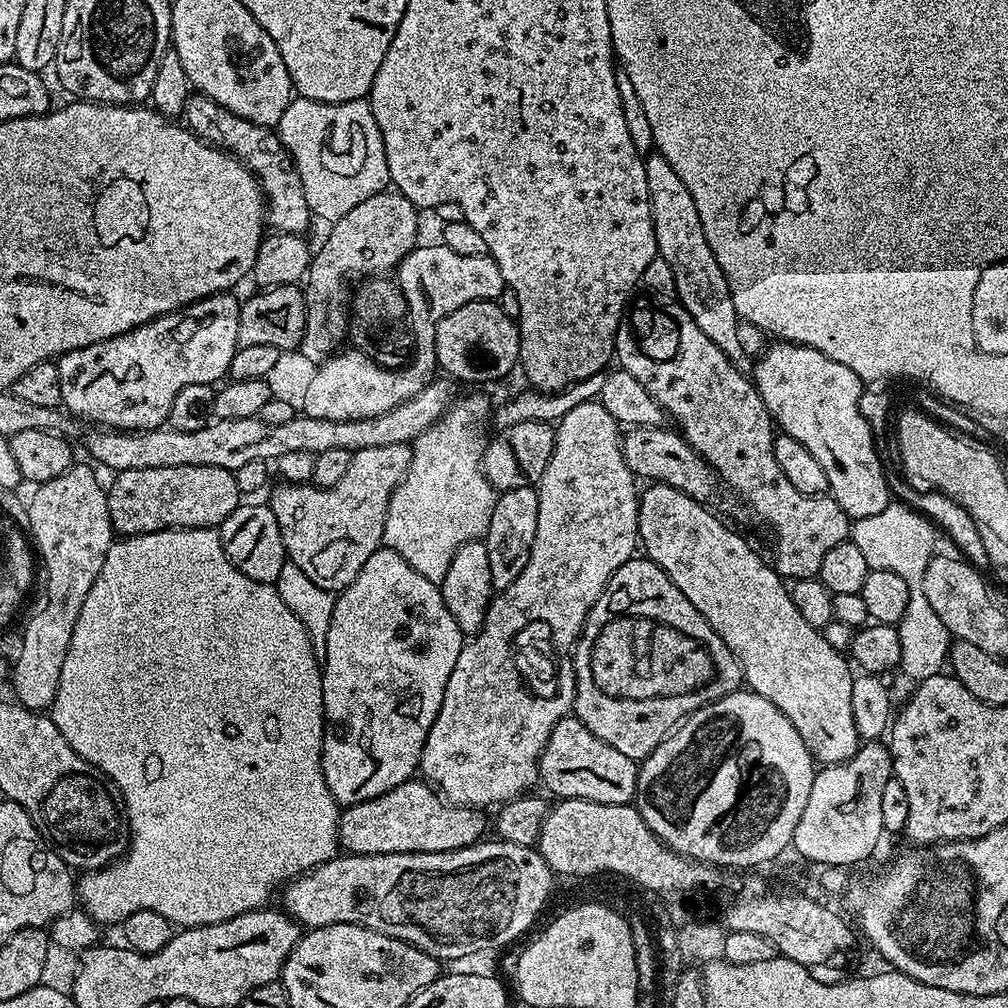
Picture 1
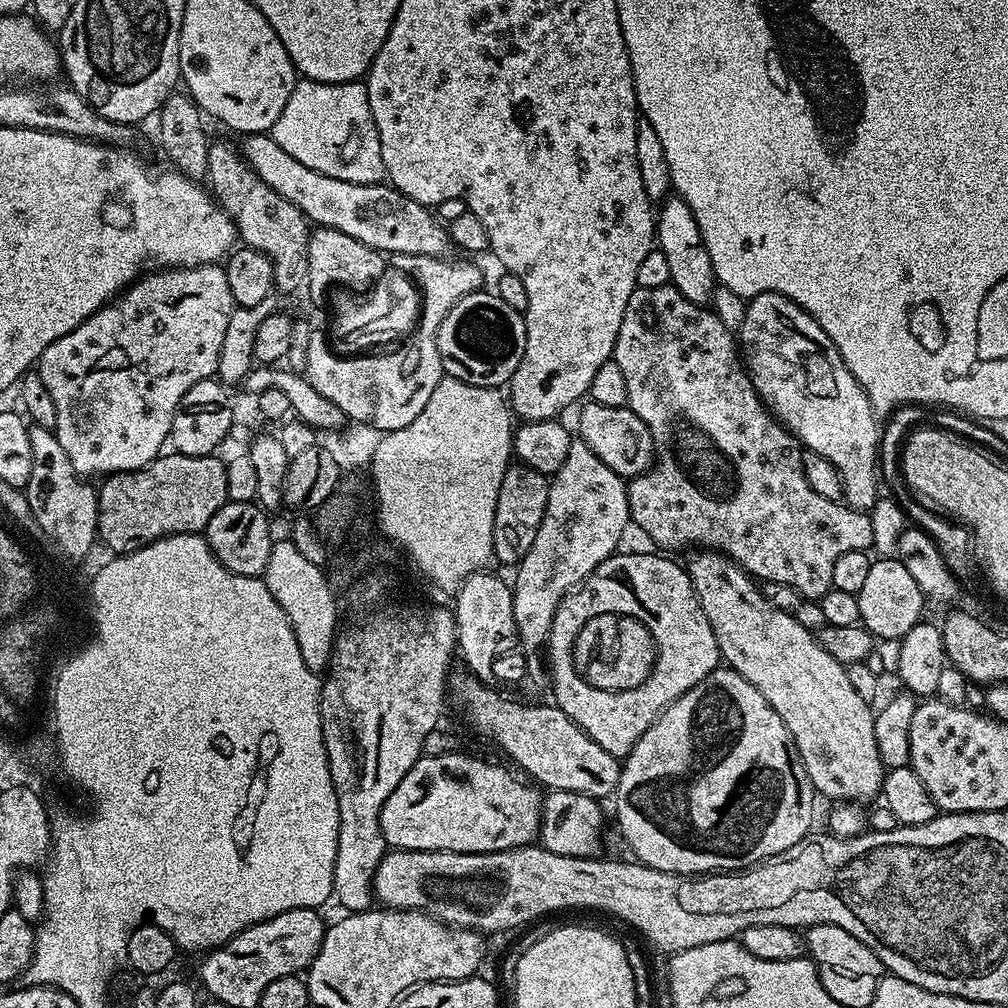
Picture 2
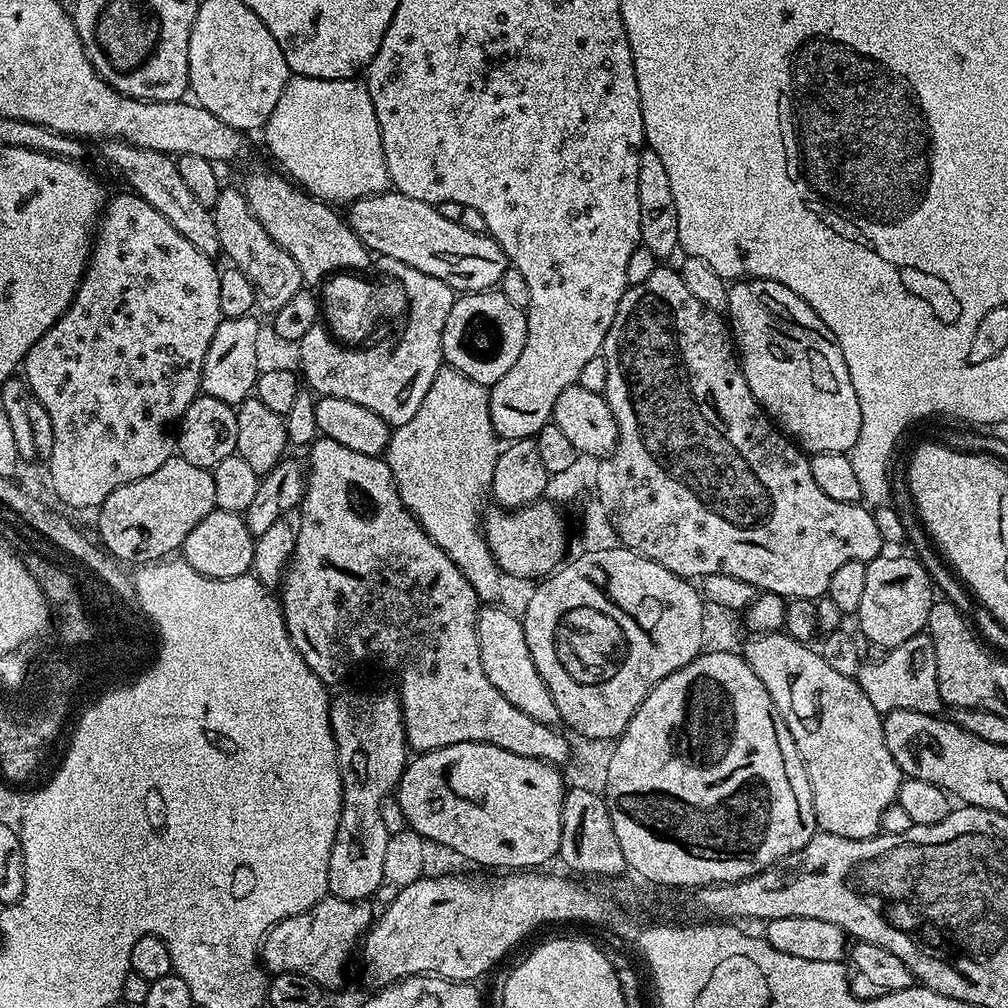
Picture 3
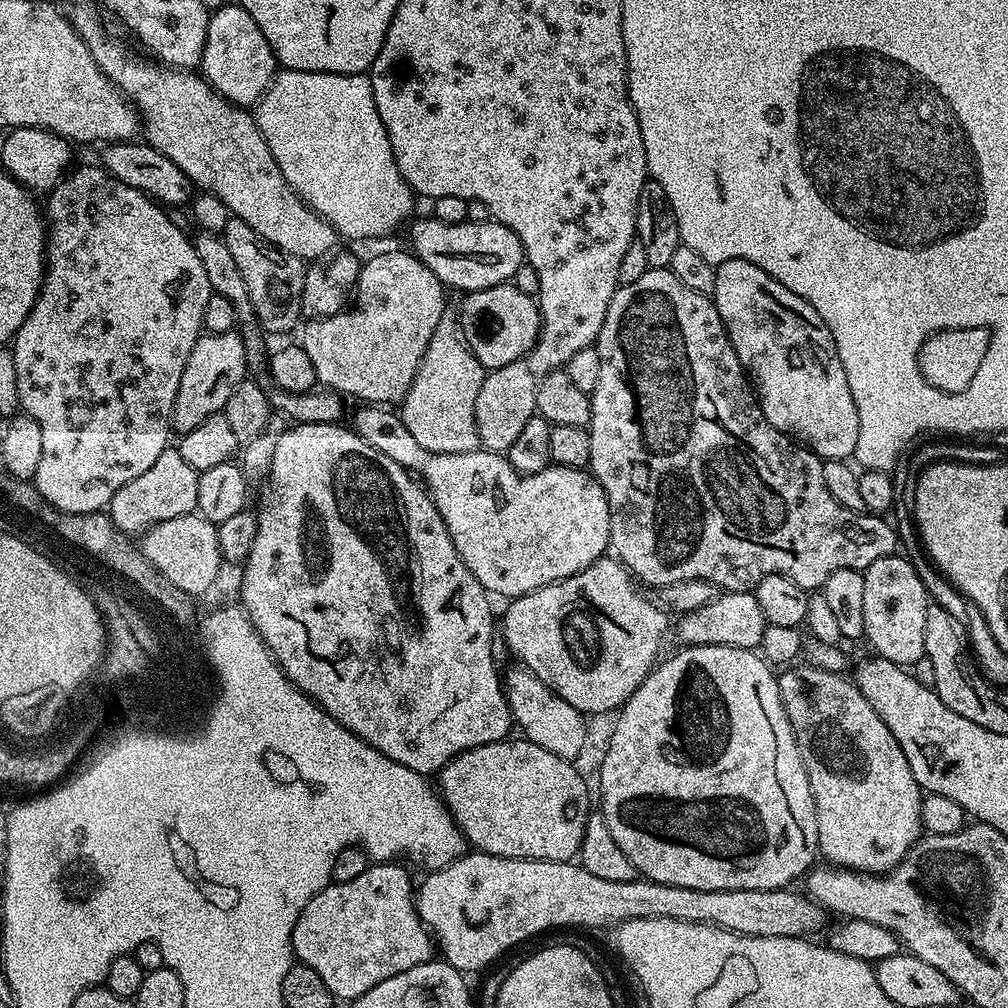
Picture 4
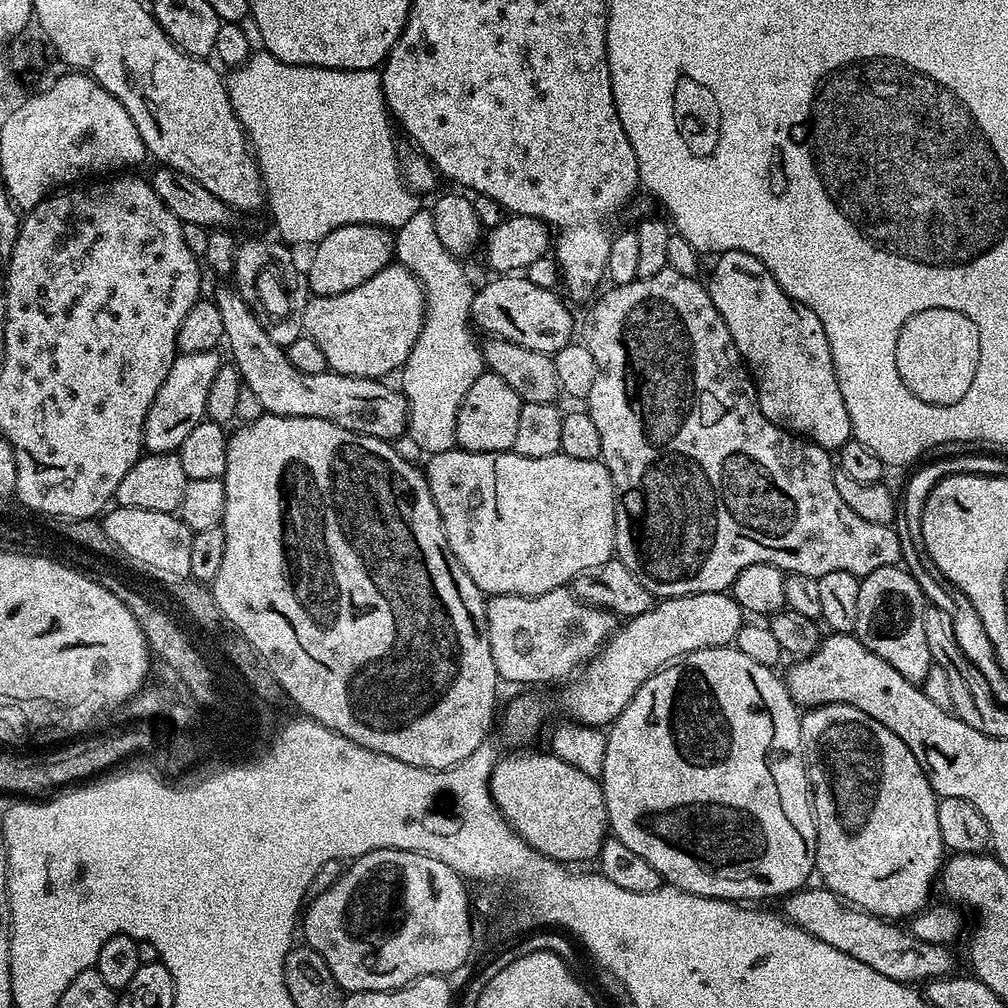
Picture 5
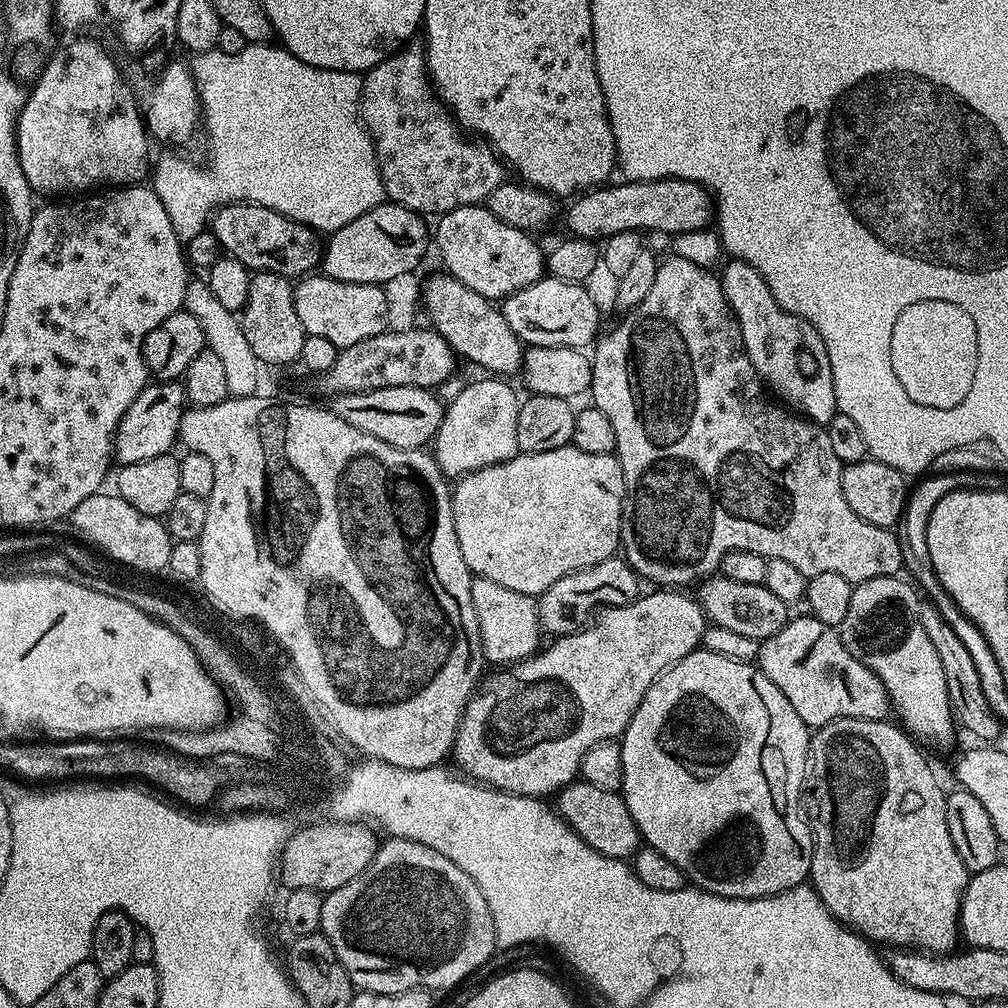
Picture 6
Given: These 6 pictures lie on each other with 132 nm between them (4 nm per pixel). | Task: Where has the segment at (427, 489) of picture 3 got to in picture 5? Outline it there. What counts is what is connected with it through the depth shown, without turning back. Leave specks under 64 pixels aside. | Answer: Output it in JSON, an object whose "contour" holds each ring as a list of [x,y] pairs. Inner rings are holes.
{"contour":[[[431,211],[415,212],[394,232],[394,256],[399,264],[418,278],[424,291],[424,321],[414,350],[399,369],[399,391],[408,399],[407,435],[424,454],[445,452],[457,447],[458,410],[470,394],[470,386],[486,371],[481,345],[472,337],[472,303],[477,285],[472,284],[461,261],[442,246]]]}

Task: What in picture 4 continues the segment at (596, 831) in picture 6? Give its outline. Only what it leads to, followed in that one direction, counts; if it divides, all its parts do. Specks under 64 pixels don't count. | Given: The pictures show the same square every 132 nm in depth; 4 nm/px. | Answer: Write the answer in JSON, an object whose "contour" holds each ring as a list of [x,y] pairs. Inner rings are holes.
{"contour":[[[505,738],[466,750],[440,769],[438,791],[448,812],[475,851],[519,860],[575,861],[580,854],[590,815],[587,782],[580,777],[573,761],[558,758],[558,754],[550,754],[550,750],[542,750],[542,746],[534,746],[529,740],[512,739]]]}

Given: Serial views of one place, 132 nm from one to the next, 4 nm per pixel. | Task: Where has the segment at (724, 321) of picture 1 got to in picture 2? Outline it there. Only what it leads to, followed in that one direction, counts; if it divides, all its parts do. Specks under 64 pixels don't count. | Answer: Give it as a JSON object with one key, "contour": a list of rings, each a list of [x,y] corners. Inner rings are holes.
{"contour":[[[669,195],[659,205],[655,222],[658,250],[666,254],[672,287],[678,289],[690,302],[701,306],[707,305],[712,299],[712,291],[718,281],[714,274],[714,266],[710,262],[710,254],[706,254],[698,222],[694,222],[694,214],[690,214],[690,206],[686,206],[686,202],[680,196]]]}

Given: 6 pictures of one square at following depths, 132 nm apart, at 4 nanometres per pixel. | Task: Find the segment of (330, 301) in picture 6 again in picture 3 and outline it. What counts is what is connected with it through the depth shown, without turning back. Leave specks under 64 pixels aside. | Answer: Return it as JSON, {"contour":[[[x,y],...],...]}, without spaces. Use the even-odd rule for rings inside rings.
{"contour":[[[376,256],[374,264],[384,271],[381,273],[385,277],[402,286],[408,299],[408,311],[402,324],[404,333],[401,334],[400,341],[389,352],[379,356],[376,350],[367,347],[347,347],[334,340],[327,327],[317,326],[298,342],[299,371],[303,383],[313,393],[358,402],[358,406],[374,410],[374,414],[378,414],[378,418],[382,418],[388,425],[399,426],[410,422],[410,418],[418,414],[419,400],[426,398],[430,382],[434,382],[444,364],[442,330],[458,296],[450,286],[446,286],[446,282],[430,278],[430,274],[414,270],[414,266],[406,266],[406,262],[398,262],[398,258]]]}

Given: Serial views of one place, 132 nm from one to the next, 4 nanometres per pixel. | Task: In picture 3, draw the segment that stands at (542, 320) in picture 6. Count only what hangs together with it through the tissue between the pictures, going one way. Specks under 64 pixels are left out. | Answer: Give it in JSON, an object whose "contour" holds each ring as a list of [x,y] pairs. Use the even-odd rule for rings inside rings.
{"contour":[[[498,290],[486,292],[470,292],[461,295],[454,302],[450,310],[450,318],[446,318],[446,326],[442,330],[442,350],[444,351],[444,364],[461,372],[466,378],[474,382],[491,386],[518,362],[522,354],[522,346],[526,346],[528,333],[528,317],[525,309],[513,306],[511,302]]]}

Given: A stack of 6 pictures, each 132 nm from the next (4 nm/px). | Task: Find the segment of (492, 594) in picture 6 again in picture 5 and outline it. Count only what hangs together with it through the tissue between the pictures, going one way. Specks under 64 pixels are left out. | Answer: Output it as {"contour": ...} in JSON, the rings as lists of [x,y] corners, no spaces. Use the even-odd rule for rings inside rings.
{"contour":[[[567,587],[537,596],[488,596],[486,618],[496,675],[512,684],[559,685],[575,677],[578,669],[593,660],[618,627],[613,613],[580,600]]]}

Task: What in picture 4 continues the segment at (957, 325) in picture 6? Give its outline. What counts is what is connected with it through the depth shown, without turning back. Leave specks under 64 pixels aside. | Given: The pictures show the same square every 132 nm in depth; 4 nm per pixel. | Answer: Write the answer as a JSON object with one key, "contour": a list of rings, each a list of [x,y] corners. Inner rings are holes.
{"contour":[[[984,327],[955,328],[944,332],[925,330],[917,340],[911,341],[910,370],[916,371],[919,380],[930,390],[938,388],[944,393],[961,393],[981,369],[990,336],[991,332]]]}

